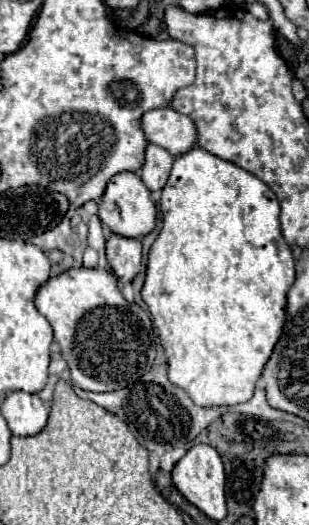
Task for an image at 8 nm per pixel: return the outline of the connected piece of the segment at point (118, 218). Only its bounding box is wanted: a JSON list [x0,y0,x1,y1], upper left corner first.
[99,172,157,238]

